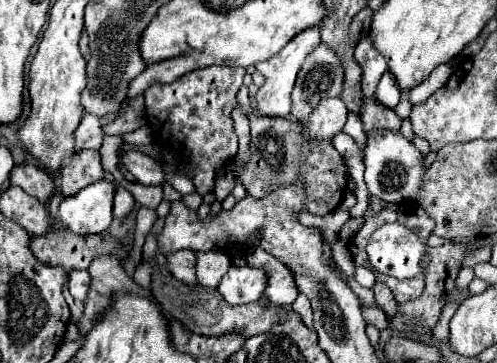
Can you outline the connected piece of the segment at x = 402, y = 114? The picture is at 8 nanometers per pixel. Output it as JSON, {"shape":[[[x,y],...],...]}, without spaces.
{"shape":[[[402,89],[402,99],[400,99],[398,107],[394,109],[394,111],[398,113],[398,117],[400,117],[400,119],[406,119],[406,117],[410,115],[410,111],[412,111],[412,103],[410,103],[408,95],[410,95],[410,89]]]}

